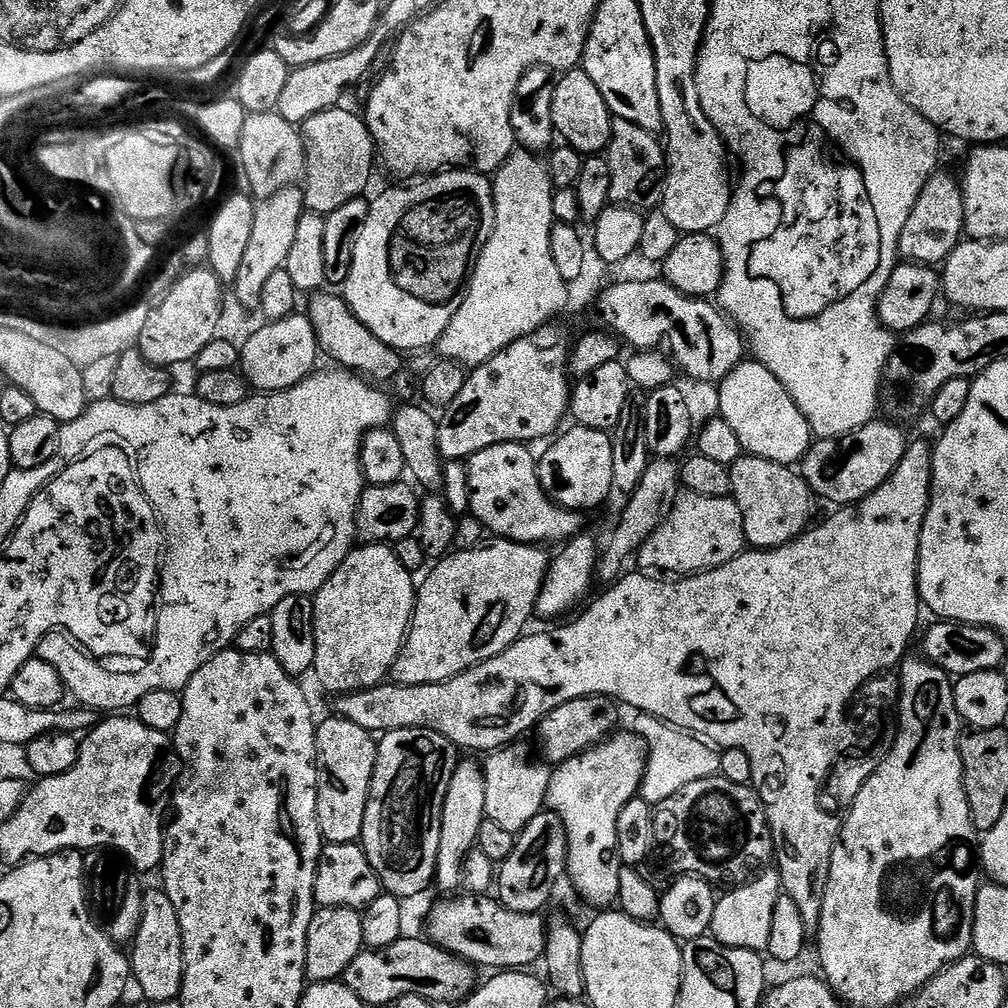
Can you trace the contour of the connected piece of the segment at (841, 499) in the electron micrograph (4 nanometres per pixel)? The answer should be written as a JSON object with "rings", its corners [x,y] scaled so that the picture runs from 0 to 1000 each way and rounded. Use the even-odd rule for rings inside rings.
{"rings":[[[866,419],[857,425],[847,425],[837,433],[811,436],[799,450],[792,467],[811,493],[822,496],[825,502],[849,500],[867,490],[882,476],[899,450],[903,437],[889,419]]]}

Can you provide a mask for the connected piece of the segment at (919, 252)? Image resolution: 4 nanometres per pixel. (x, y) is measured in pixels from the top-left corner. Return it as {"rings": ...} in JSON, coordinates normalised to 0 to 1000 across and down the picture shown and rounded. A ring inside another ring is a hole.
{"rings":[[[936,169],[930,170],[919,181],[899,224],[895,224],[892,253],[906,262],[922,264],[936,263],[940,253],[954,240],[956,228],[956,188],[951,178],[939,175]]]}

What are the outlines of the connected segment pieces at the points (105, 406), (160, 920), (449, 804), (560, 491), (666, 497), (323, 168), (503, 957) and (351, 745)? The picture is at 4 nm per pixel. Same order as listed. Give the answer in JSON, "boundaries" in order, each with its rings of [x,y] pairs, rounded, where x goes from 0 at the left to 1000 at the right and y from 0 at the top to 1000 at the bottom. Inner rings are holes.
{"boundaries":[[[[344,367],[329,368],[333,369],[314,368],[313,371],[305,373],[296,383],[283,389],[247,392],[245,397],[236,399],[232,403],[212,403],[193,391],[188,391],[188,393],[168,391],[158,395],[155,399],[149,399],[147,402],[139,404],[122,401],[120,398],[108,395],[88,400],[83,410],[76,416],[78,421],[87,421],[87,433],[91,433],[91,429],[102,433],[105,446],[101,446],[101,448],[95,446],[97,436],[91,437],[91,440],[87,440],[87,448],[92,448],[94,452],[107,452],[107,448],[109,448],[107,442],[111,442],[111,444],[121,442],[127,446],[129,454],[131,452],[135,454],[139,464],[143,464],[143,452],[145,452],[147,470],[143,468],[143,476],[147,472],[147,478],[143,478],[143,480],[145,480],[149,494],[153,496],[151,504],[157,496],[155,504],[163,510],[163,516],[165,516],[165,512],[169,512],[167,514],[169,520],[175,520],[173,526],[177,526],[175,534],[171,534],[171,538],[175,538],[175,540],[171,540],[171,548],[169,548],[169,554],[165,560],[165,562],[177,562],[177,563],[173,563],[173,565],[167,563],[165,569],[181,567],[181,577],[179,577],[181,591],[206,591],[206,603],[210,603],[210,599],[214,599],[214,644],[217,647],[229,644],[236,625],[240,625],[240,621],[244,621],[244,617],[248,617],[251,613],[269,609],[276,601],[276,597],[280,597],[280,593],[309,592],[313,589],[329,572],[333,563],[348,550],[354,539],[353,507],[357,490],[363,483],[361,468],[357,465],[357,438],[366,429],[380,425],[388,418],[391,412],[391,401],[388,401],[377,390],[380,388],[376,384],[370,383],[362,374]],[[108,435],[111,435],[110,440],[106,440]],[[173,510],[181,512],[181,518],[179,518],[179,514],[175,518],[171,518]]],[[[158,880],[146,882],[141,895],[139,918],[129,934],[129,968],[139,979],[139,988],[151,998],[176,991],[183,969],[181,946],[181,923],[177,919],[177,907],[173,907],[173,895]]],[[[457,753],[446,772],[442,792],[438,796],[438,823],[435,831],[435,849],[433,851],[432,880],[438,881],[440,887],[448,887],[457,880],[460,866],[460,852],[472,841],[474,823],[482,813],[482,788],[480,771],[475,757]]],[[[574,423],[559,429],[547,438],[549,440],[540,449],[535,449],[532,465],[538,486],[558,504],[591,504],[603,491],[608,491],[611,482],[609,454],[612,450],[608,434],[597,427]]],[[[651,454],[644,459],[637,470],[637,478],[622,493],[623,501],[615,512],[615,517],[607,524],[593,544],[593,571],[599,577],[610,577],[620,566],[619,559],[634,549],[635,543],[647,533],[649,526],[659,517],[663,505],[667,503],[676,483],[675,466],[672,457],[667,454]]],[[[341,105],[319,109],[319,113],[312,113],[312,117],[308,117],[300,124],[300,134],[304,153],[301,178],[306,179],[306,184],[301,184],[300,187],[303,207],[307,210],[324,212],[335,208],[335,204],[343,204],[343,200],[358,197],[362,193],[365,182],[369,179],[369,158],[372,160],[375,155],[362,116],[344,111]]],[[[484,887],[459,888],[440,891],[438,897],[430,899],[425,909],[423,929],[434,940],[439,940],[477,961],[488,960],[484,962],[524,962],[531,952],[533,955],[539,949],[544,930],[539,908],[511,905]]],[[[330,709],[313,720],[313,752],[317,768],[315,819],[326,837],[351,837],[359,827],[365,789],[373,759],[375,734],[370,727],[351,720],[351,716]]]]}

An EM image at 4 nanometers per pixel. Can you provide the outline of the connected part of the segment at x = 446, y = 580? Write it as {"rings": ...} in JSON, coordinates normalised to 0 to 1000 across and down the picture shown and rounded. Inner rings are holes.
{"rings":[[[492,534],[487,538],[481,539],[470,546],[462,546],[461,548],[449,547],[441,552],[439,556],[430,559],[428,561],[429,568],[421,576],[416,576],[413,588],[413,604],[409,606],[409,618],[405,624],[405,630],[401,633],[401,644],[395,649],[387,668],[388,674],[392,678],[402,679],[403,681],[419,681],[420,679],[434,679],[435,677],[449,675],[454,669],[458,669],[494,649],[498,649],[511,635],[515,635],[517,631],[521,630],[523,623],[520,622],[523,621],[524,614],[529,614],[532,598],[534,597],[534,589],[540,580],[540,570],[544,568],[545,549],[540,549],[543,547],[539,543],[530,540],[515,540],[509,536]]]}

